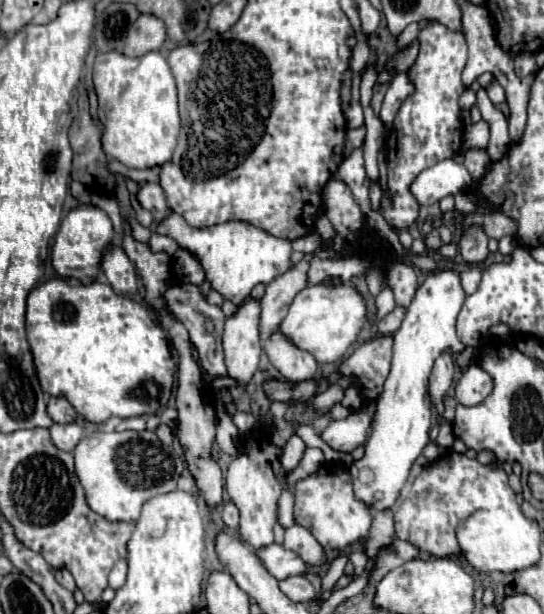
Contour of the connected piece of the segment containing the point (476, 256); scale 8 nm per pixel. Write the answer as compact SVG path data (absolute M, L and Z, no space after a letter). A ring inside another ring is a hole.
M469 228L459 241L459 252L467 264L481 264L489 250L487 250L487 236L479 228Z

